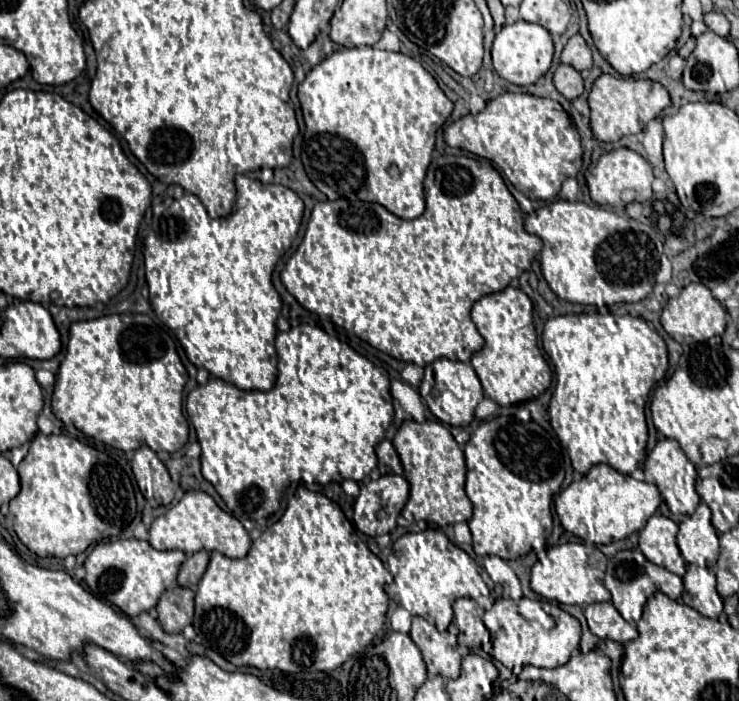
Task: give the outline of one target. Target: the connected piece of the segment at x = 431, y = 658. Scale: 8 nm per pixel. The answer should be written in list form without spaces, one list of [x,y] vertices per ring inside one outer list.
[[[413,617],[413,629],[409,635],[423,653],[431,677],[441,675],[445,679],[455,679],[460,676],[462,656],[457,651],[458,634],[459,630],[453,623],[440,632],[423,617]]]

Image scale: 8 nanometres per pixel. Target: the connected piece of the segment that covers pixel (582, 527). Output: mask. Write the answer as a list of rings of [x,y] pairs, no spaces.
[[[595,465],[579,481],[571,483],[555,499],[555,511],[567,531],[593,543],[613,543],[641,531],[647,519],[657,511],[661,503],[659,489],[645,481],[637,481],[631,475],[623,475],[609,465]]]

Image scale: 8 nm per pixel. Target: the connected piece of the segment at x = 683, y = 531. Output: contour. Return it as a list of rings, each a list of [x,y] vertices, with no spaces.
[[[701,503],[697,511],[679,525],[677,545],[687,563],[717,569],[719,557],[719,536],[711,525],[711,509]]]

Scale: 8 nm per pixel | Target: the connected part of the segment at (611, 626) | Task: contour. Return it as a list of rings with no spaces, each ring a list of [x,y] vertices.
[[[591,603],[585,607],[585,617],[591,633],[601,639],[627,643],[639,635],[637,627],[627,623],[613,603]]]

